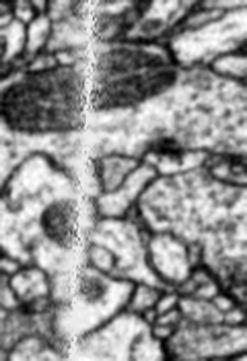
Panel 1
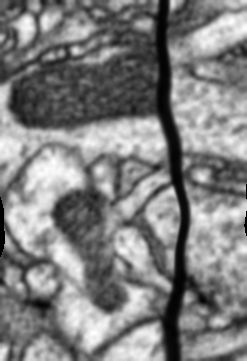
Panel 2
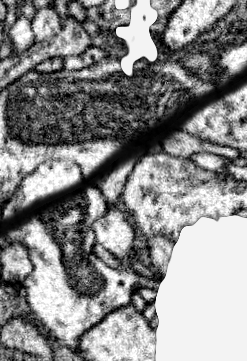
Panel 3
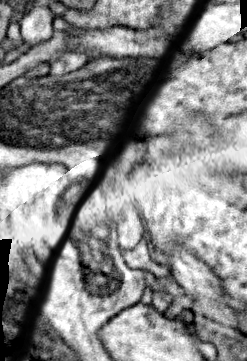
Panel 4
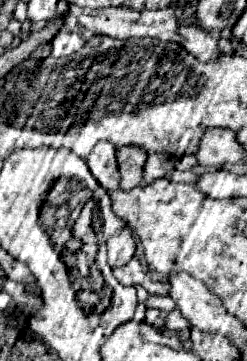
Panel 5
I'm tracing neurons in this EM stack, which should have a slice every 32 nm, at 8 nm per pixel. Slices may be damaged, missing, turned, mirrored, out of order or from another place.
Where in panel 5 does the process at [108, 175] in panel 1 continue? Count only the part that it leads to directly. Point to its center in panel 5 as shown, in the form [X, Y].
[131, 163]

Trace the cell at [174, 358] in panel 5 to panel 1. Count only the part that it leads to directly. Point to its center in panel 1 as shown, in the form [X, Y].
[125, 347]

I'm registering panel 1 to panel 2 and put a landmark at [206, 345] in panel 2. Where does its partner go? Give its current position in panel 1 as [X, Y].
[223, 338]

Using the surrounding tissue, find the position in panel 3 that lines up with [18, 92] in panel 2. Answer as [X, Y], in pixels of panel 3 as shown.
[13, 105]

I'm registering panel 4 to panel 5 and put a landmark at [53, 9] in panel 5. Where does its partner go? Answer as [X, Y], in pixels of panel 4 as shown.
[49, 27]

